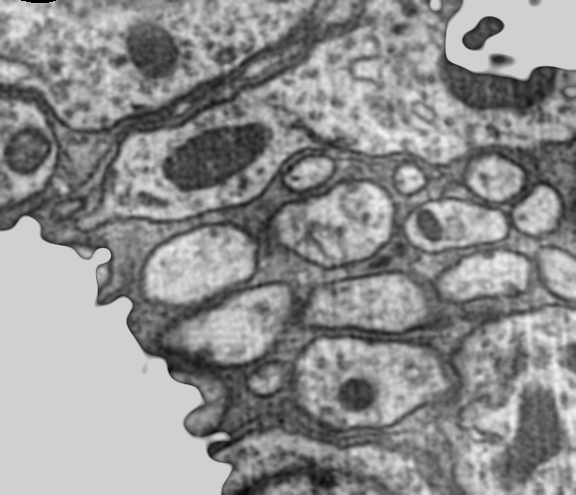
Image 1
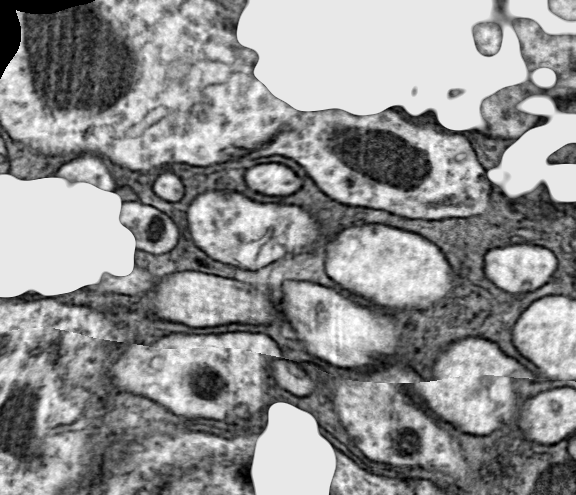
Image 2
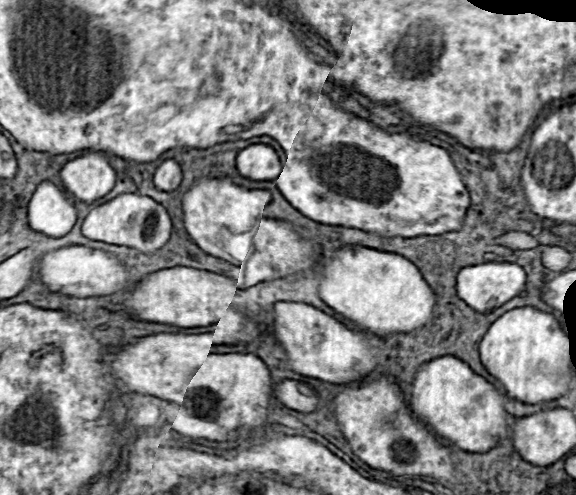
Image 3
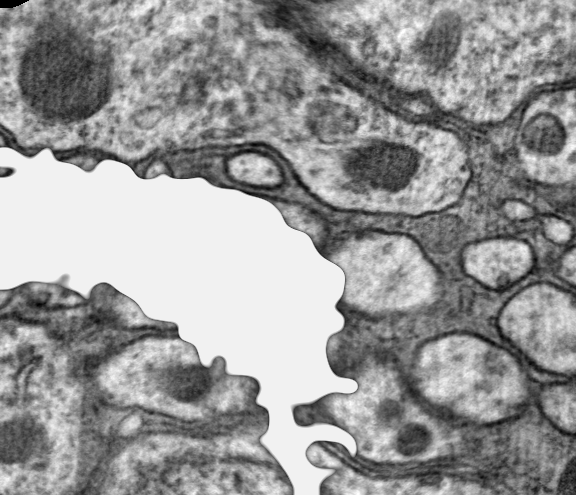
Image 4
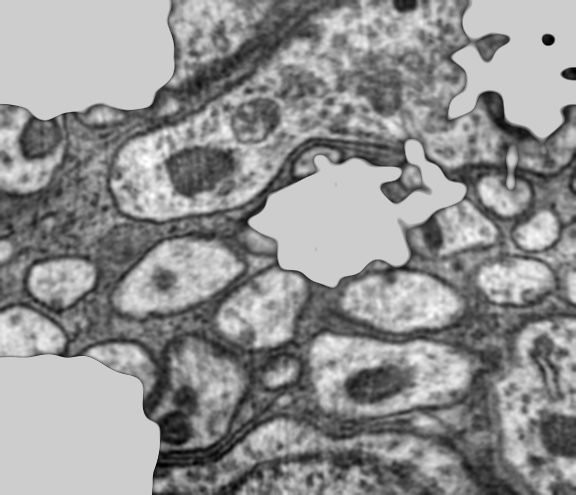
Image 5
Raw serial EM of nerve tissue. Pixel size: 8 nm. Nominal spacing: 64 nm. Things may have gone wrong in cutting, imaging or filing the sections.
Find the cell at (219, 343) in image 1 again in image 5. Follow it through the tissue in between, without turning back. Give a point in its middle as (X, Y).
(262, 314)

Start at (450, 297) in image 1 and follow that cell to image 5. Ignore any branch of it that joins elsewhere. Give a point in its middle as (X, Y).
(504, 284)

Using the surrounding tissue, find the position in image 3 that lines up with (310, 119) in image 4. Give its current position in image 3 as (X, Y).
(300, 103)

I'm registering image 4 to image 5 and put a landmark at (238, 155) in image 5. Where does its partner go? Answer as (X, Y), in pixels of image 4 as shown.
(349, 155)

